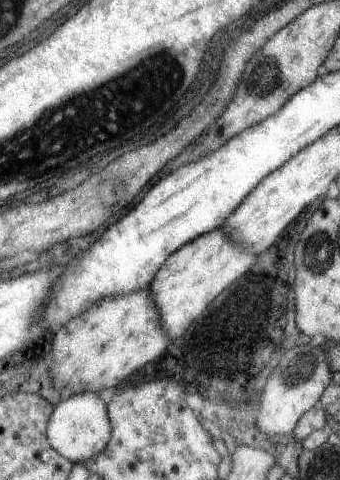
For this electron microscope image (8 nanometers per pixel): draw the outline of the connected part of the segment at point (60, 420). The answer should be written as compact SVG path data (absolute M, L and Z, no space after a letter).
M83 392L56 402L53 416L49 421L50 443L58 453L75 464L85 464L108 447L113 436L113 425L109 407L95 392Z

